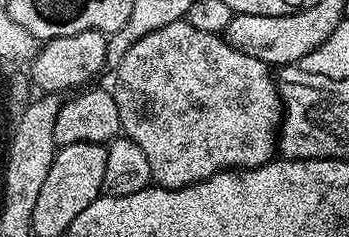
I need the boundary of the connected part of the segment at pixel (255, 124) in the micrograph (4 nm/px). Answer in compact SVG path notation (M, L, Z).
M184 19L175 21L158 31L150 31L150 35L142 35L142 39L138 39L128 48L119 65L115 66L114 73L116 73L114 96L118 103L118 119L123 136L128 137L134 143L138 143L138 147L142 149L147 162L150 163L152 180L159 188L181 189L187 185L205 181L208 177L213 177L215 173L224 172L225 169L253 169L273 160L278 149L278 130L282 120L282 106L277 78L269 65L238 51L234 47L230 47L223 36L198 31L197 28L188 25L188 22Z

